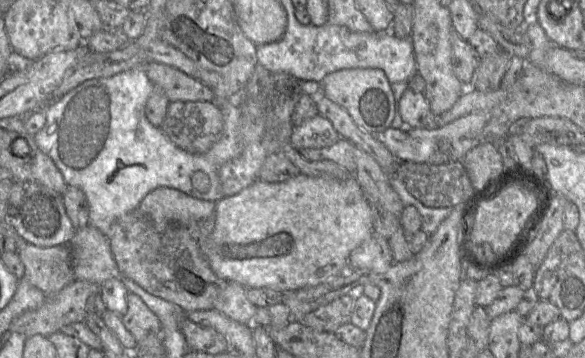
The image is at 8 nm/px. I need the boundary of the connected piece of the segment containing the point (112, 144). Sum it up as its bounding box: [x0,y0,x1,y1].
[34,67,244,236]

